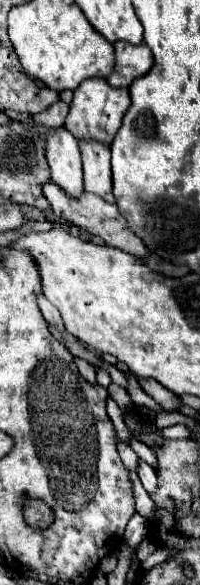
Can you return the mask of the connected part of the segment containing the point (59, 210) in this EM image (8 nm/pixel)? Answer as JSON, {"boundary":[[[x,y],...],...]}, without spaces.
{"boundary":[[[46,181],[42,185],[44,189],[44,195],[48,199],[48,203],[52,205],[52,211],[58,219],[64,219],[72,225],[78,225],[82,227],[84,231],[88,231],[90,235],[98,235],[106,241],[106,245],[112,245],[112,247],[118,247],[126,253],[132,253],[132,255],[138,255],[140,259],[144,259],[148,255],[148,249],[144,247],[144,243],[128,229],[126,225],[126,219],[122,217],[122,213],[118,213],[118,207],[116,205],[110,205],[106,201],[102,201],[102,197],[94,195],[94,193],[82,193],[80,197],[70,197],[64,189],[58,189],[58,185],[54,185],[52,181]]]}

